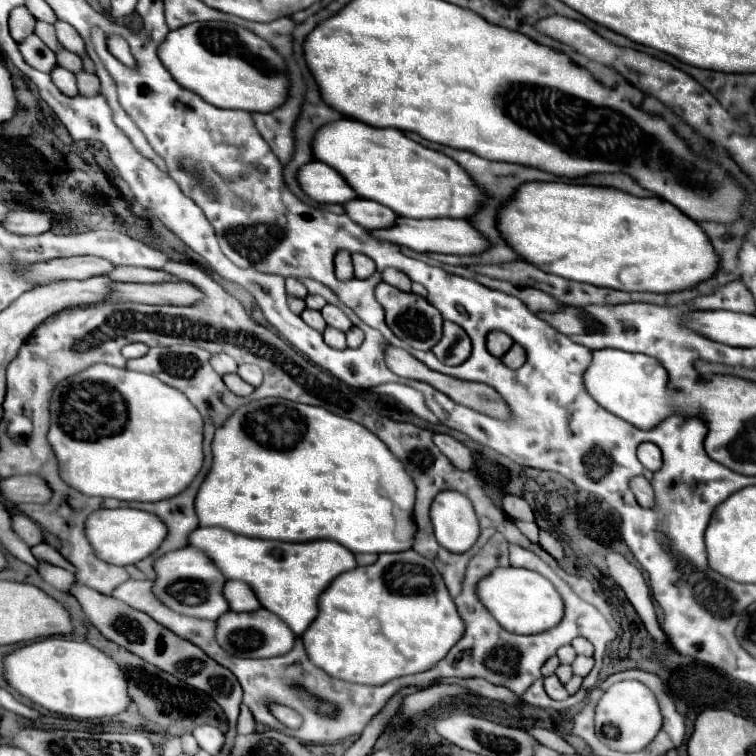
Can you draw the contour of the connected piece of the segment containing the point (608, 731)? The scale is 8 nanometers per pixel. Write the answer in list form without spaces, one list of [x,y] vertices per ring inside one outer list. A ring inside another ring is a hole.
[[[635,680],[617,682],[607,688],[595,708],[595,732],[597,738],[617,752],[639,752],[661,730],[661,712],[653,692]]]

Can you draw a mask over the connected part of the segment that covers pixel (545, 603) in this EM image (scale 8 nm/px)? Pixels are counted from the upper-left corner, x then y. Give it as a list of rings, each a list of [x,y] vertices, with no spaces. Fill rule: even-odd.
[[[495,568],[491,574],[481,578],[475,588],[489,614],[513,634],[537,634],[553,628],[563,618],[563,600],[553,584],[537,572],[529,572],[527,568]]]

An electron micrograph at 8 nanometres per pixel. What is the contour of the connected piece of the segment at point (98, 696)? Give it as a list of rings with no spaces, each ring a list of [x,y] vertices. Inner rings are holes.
[[[61,636],[35,640],[7,654],[3,660],[3,678],[33,704],[75,720],[115,716],[129,704],[123,670],[107,654],[87,642]]]

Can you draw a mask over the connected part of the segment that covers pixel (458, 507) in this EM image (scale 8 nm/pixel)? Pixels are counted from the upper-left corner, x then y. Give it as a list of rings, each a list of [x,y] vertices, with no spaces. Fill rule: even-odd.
[[[443,490],[433,498],[429,518],[437,542],[449,552],[461,554],[469,550],[479,536],[479,524],[471,500],[455,490]]]

